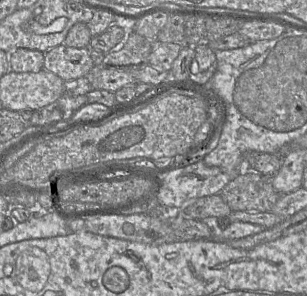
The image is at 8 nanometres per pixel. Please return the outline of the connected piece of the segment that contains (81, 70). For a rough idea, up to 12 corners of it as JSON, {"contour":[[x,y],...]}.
{"contour":[[61,44],[43,68],[69,81],[95,70],[88,48]]}

